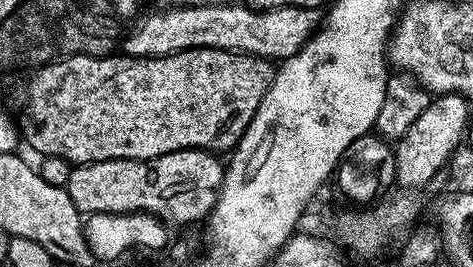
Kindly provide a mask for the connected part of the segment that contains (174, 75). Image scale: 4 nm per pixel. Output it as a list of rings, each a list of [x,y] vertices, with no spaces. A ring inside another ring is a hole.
[[[188,49],[179,53],[168,54],[165,57],[129,57],[126,55],[119,55],[120,57],[102,57],[106,55],[95,55],[92,53],[71,53],[65,57],[60,57],[52,61],[46,62],[45,65],[39,65],[33,70],[34,73],[26,81],[26,94],[22,97],[22,113],[26,118],[22,121],[22,127],[20,125],[20,133],[24,138],[24,141],[31,145],[38,153],[43,153],[43,158],[49,159],[52,157],[61,157],[63,161],[67,163],[73,163],[74,165],[87,165],[90,161],[111,161],[112,159],[132,159],[133,161],[147,161],[153,157],[159,157],[165,153],[171,153],[177,149],[209,149],[211,151],[230,151],[237,146],[238,141],[242,138],[242,132],[250,126],[250,120],[256,115],[256,111],[260,107],[260,103],[264,99],[264,95],[268,91],[268,87],[272,83],[274,78],[275,66],[271,64],[269,60],[264,57],[254,57],[252,54],[230,52],[222,49]]]

